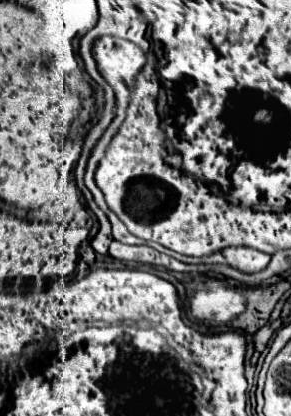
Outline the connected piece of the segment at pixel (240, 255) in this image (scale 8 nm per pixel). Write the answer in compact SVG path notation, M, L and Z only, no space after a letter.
M227 247L227 251L219 251L207 257L185 257L177 253L175 259L185 261L185 263L227 263L231 267L237 267L239 271L255 273L267 267L271 255L263 251L255 251L253 247L231 247L231 249Z

